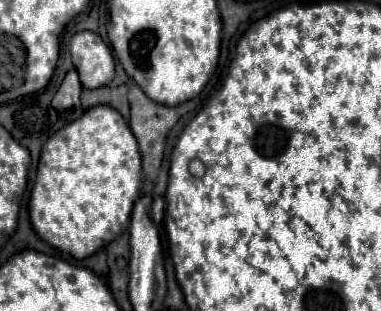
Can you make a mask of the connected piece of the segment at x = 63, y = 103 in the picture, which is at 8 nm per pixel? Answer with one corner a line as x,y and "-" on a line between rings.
69,70
61,88
57,90
57,94
53,96
53,102
51,106
55,106
55,110
71,110
71,108
77,108
81,106
79,102
79,96
81,96
81,82
79,82
79,76
75,70

